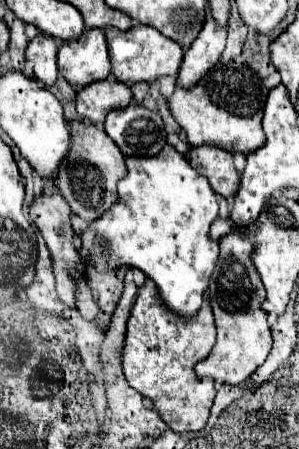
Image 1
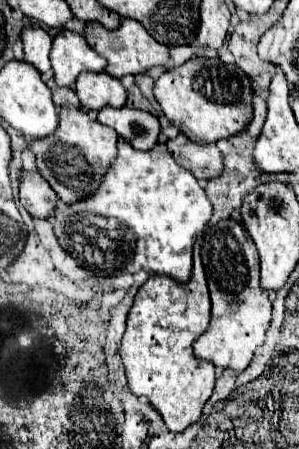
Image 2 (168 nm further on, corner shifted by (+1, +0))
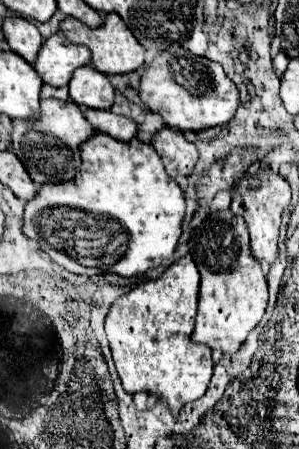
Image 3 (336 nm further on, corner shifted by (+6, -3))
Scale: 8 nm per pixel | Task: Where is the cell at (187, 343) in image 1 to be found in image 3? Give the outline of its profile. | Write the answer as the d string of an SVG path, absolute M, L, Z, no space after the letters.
M185 255L177 259L159 279L141 283L129 293L121 295L111 305L105 317L105 331L109 337L109 347L111 347L113 361L119 371L125 391L153 393L161 397L173 409L173 413L179 413L179 409L185 403L199 399L205 393L211 373L213 373L213 361L211 361L209 347L193 343L191 339L191 333L195 327L195 315L197 315L197 293L199 293L199 271L191 255Z

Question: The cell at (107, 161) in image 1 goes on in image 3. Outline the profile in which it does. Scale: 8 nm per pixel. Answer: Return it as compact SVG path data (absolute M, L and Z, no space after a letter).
M41 99L41 111L35 119L13 119L13 153L25 165L29 177L35 183L61 183L71 181L75 171L81 167L79 159L79 145L93 135L93 127L85 121L81 109L73 101L59 101L59 99Z

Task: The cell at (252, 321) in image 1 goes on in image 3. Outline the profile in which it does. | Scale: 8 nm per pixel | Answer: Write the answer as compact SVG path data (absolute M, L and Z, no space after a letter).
M213 211L195 227L189 247L201 273L193 341L223 353L235 353L245 337L257 327L267 307L267 279L249 249L247 225L243 217L237 217L231 211Z

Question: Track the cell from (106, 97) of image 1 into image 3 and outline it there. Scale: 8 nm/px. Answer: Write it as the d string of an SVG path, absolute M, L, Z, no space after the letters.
M83 65L75 69L69 81L69 97L77 105L91 109L109 109L115 101L115 89L111 87L107 75L89 65Z

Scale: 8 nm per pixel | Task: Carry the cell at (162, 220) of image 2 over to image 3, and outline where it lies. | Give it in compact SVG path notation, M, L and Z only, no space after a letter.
M93 133L79 145L79 153L81 169L75 173L73 181L39 185L37 195L25 203L21 223L23 235L39 241L41 249L51 257L51 261L67 269L73 265L73 259L77 259L81 265L99 267L103 273L133 277L157 267L163 257L171 257L181 235L185 199L179 185L165 173L161 157L155 153L155 149L137 139L123 143L107 133Z

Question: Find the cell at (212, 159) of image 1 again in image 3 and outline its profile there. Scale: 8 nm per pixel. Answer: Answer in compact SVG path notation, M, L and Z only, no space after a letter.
M165 127L153 135L151 145L163 159L163 165L171 177L191 175L199 153L197 147L191 141L187 141L179 131Z

